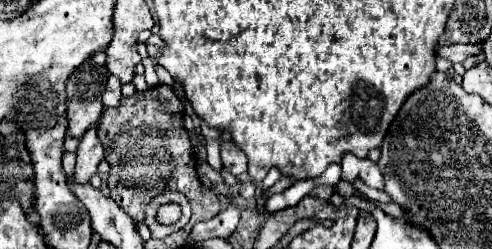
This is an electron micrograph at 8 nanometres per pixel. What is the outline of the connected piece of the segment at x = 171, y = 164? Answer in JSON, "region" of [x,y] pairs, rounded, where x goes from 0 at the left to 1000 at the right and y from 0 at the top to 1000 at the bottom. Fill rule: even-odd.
{"region":[[[321,337],[313,353],[301,353],[297,369],[272,369],[260,394],[248,394],[236,434],[211,434],[211,458],[199,490],[199,554],[211,586],[215,610],[215,651],[224,659],[224,699],[220,699],[220,763],[224,795],[244,819],[244,835],[276,892],[293,892],[293,851],[301,819],[313,803],[317,779],[333,763],[354,763],[370,771],[382,811],[394,835],[390,900],[402,884],[427,884],[447,851],[447,803],[435,779],[435,763],[423,763],[411,747],[402,723],[398,691],[398,610],[394,578],[386,562],[382,522],[374,514],[374,418],[358,394],[354,361],[337,337]]]}

